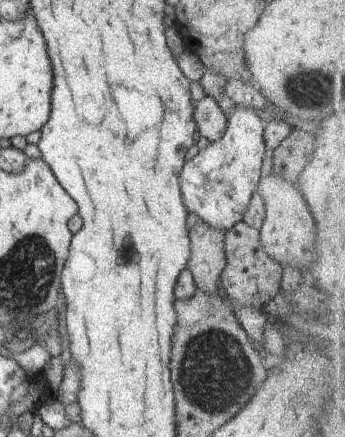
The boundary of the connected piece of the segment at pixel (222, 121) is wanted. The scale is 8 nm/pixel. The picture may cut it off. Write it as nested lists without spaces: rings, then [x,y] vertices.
[[[205,96],[195,102],[194,121],[196,122],[197,136],[203,136],[211,143],[223,138],[227,119],[213,97]]]

